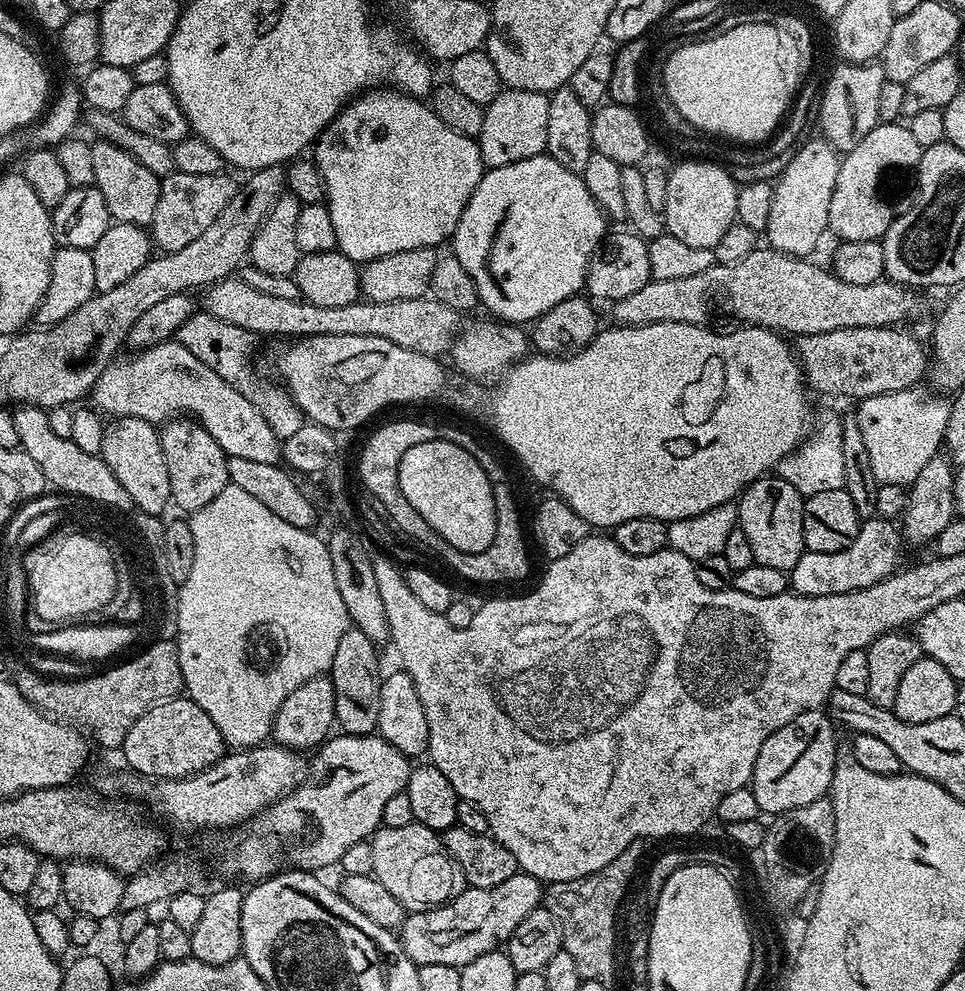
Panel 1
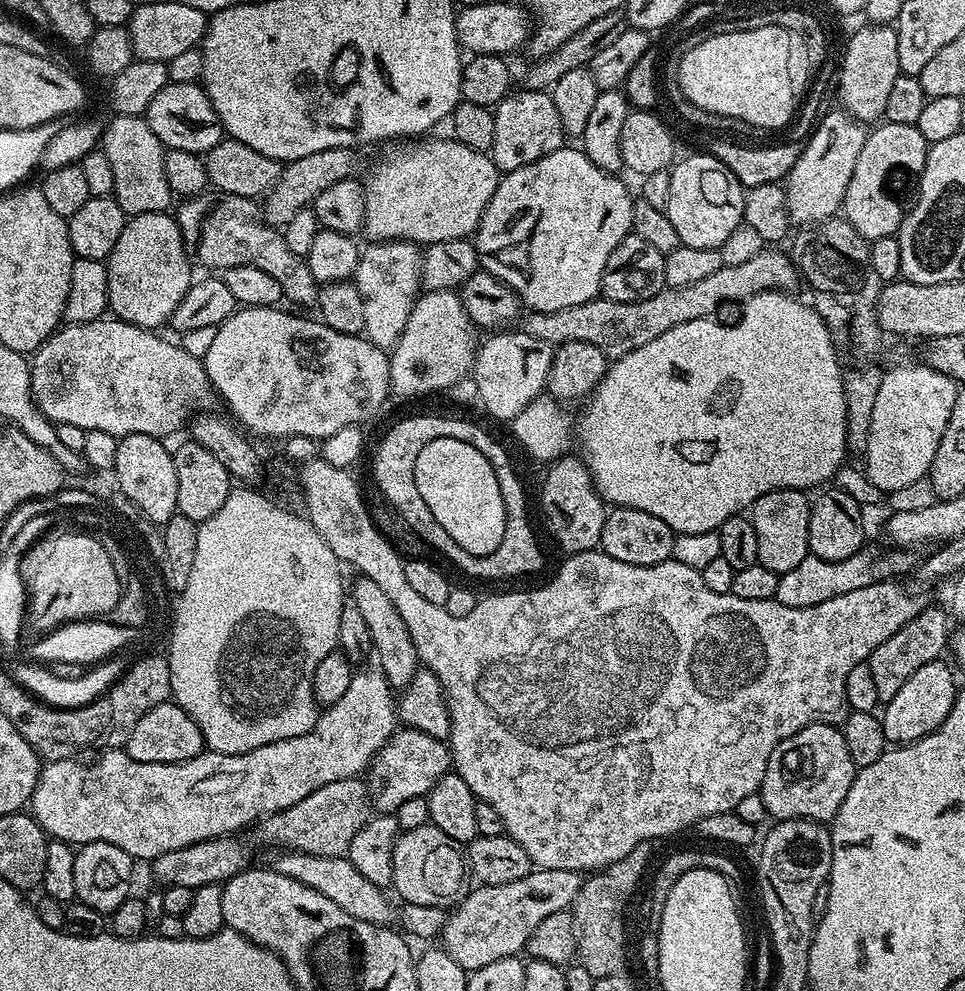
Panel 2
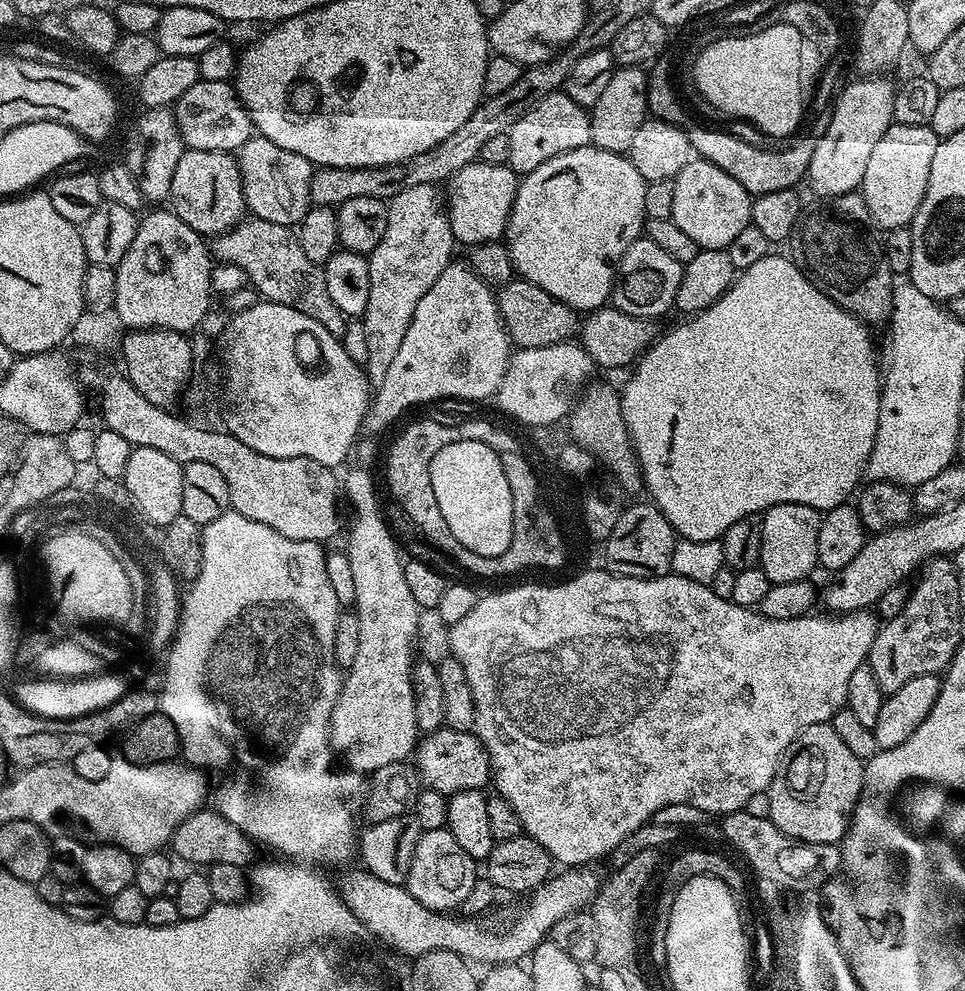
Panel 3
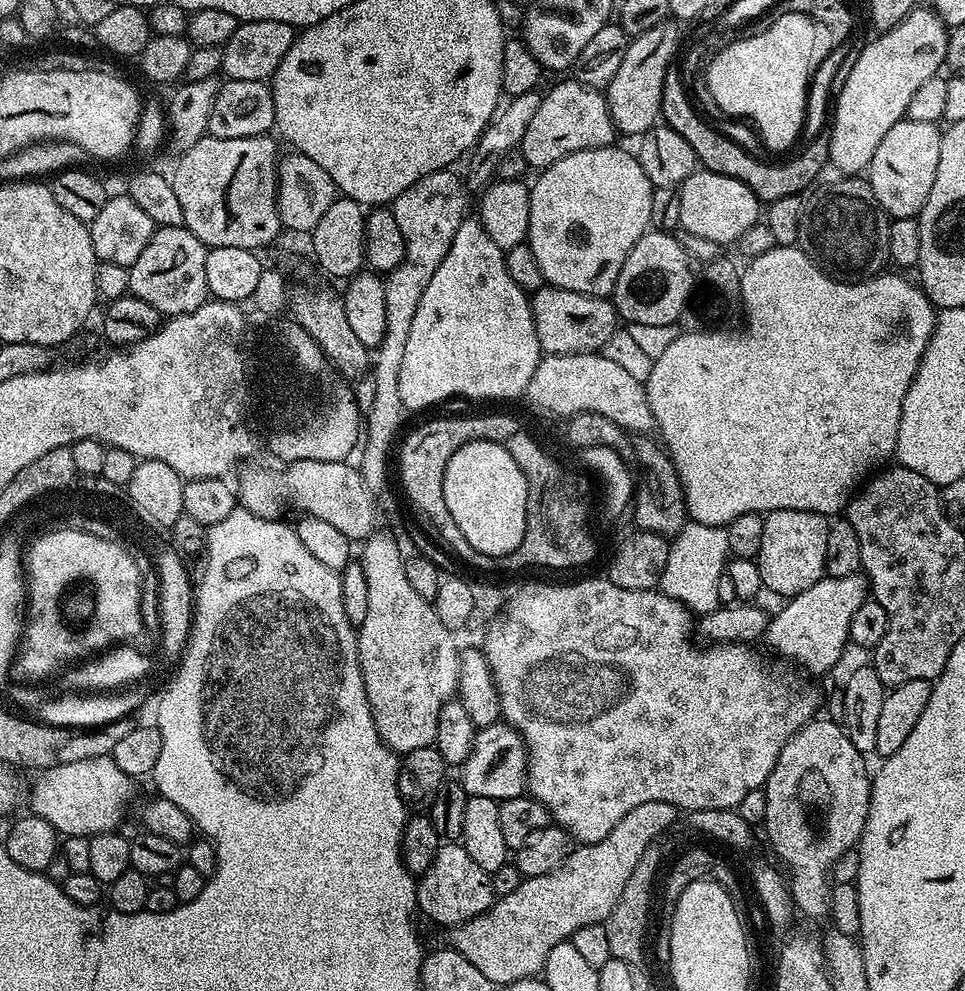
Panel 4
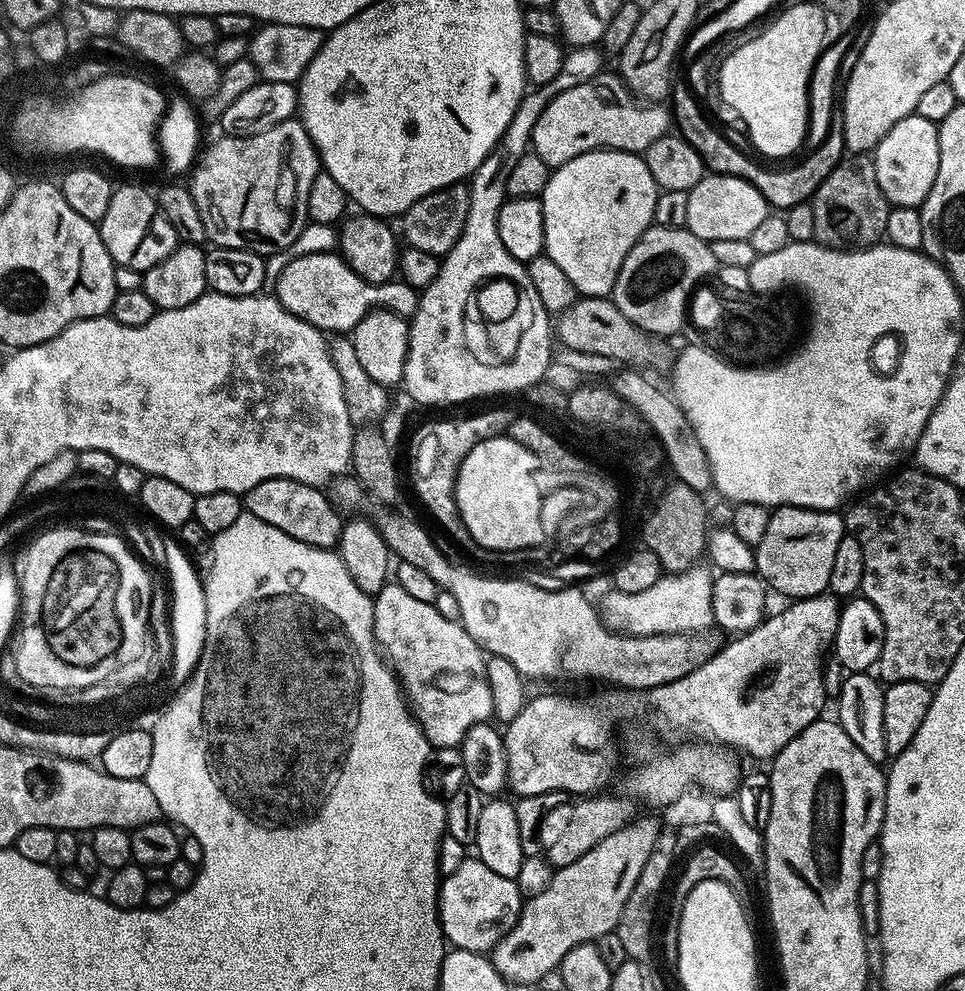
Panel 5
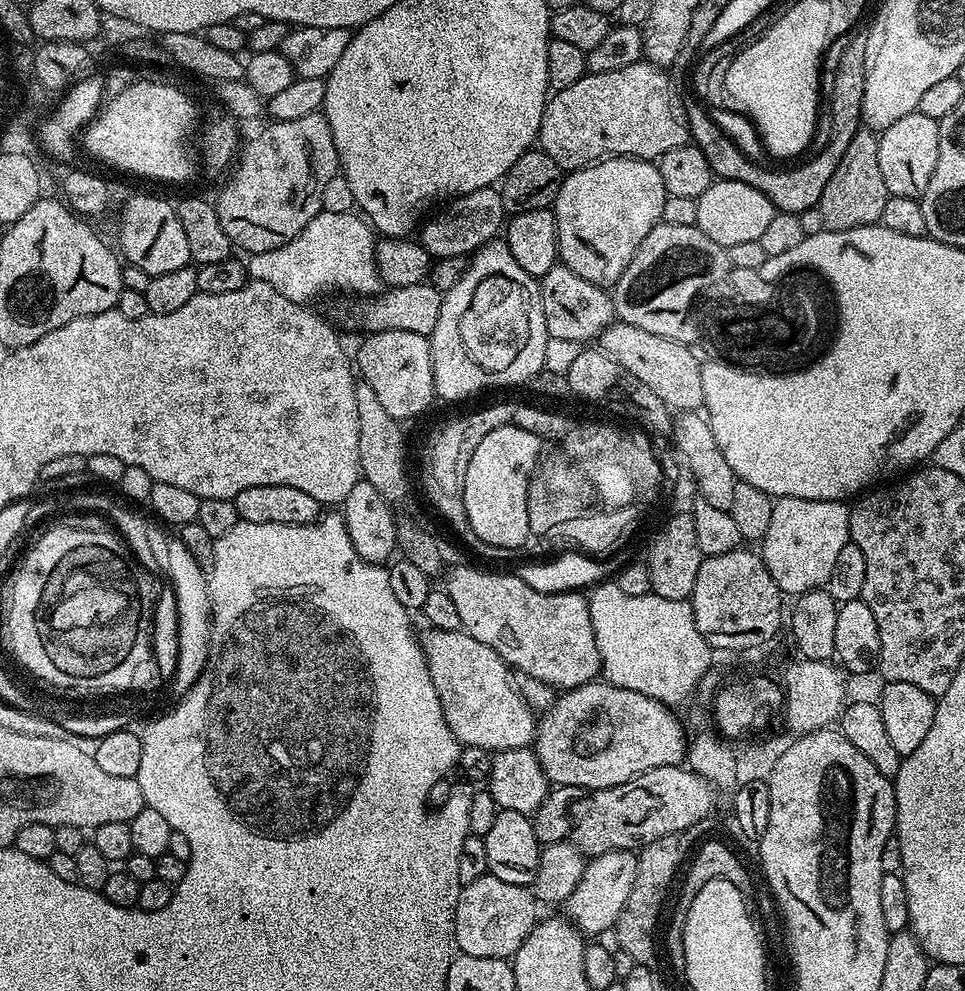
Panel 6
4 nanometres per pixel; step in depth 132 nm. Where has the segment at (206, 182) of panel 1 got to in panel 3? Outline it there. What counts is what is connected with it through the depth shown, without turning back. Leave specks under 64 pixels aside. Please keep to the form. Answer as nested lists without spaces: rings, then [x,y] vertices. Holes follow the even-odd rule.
[[[245,218],[221,236],[215,237],[211,241],[210,252],[221,264],[241,267],[251,287],[255,288],[263,299],[290,306],[298,310],[298,314],[306,314],[306,318],[322,322],[322,326],[326,326],[330,334],[343,337],[346,318],[338,310],[338,306],[334,306],[330,294],[326,294],[323,267],[306,258],[296,232],[291,227]]]

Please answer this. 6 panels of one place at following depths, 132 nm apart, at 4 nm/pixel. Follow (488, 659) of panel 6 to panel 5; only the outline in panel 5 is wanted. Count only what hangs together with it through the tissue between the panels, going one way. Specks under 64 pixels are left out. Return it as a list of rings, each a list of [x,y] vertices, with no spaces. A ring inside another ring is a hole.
[[[394,582],[385,584],[383,590],[376,593],[372,605],[377,645],[400,681],[412,715],[423,728],[433,749],[455,748],[474,726],[489,723],[493,719],[486,653],[478,642],[474,642],[474,638],[470,638],[459,620],[442,618],[435,604],[413,598]]]

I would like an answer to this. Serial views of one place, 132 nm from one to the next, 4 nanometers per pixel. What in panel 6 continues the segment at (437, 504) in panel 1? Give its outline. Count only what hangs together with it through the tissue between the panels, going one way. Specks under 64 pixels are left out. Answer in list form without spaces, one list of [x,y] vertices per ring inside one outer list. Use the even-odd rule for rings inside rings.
[[[510,423],[482,438],[466,469],[466,514],[474,533],[490,546],[514,547],[522,534],[522,478],[540,454],[541,439]]]

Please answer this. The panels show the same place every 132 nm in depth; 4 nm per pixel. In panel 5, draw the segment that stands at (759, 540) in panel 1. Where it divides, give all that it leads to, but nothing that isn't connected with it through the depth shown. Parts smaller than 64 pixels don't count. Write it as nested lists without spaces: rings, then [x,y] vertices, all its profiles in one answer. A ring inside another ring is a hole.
[[[777,508],[766,522],[766,534],[756,549],[756,572],[773,593],[781,592],[789,601],[805,600],[828,592],[830,569],[838,542],[846,535],[839,511],[819,512],[813,508]]]

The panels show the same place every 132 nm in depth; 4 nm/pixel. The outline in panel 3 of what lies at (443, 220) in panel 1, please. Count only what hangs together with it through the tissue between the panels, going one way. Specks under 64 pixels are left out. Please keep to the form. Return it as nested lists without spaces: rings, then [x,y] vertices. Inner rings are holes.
[[[475,160],[470,166],[462,166],[462,170],[458,170],[458,174],[454,174],[447,180],[446,213],[449,218],[449,224],[452,227],[455,243],[460,246],[462,244],[475,246],[499,241],[504,235],[508,219],[512,213],[517,183],[518,174],[513,168],[509,168],[507,164],[487,164],[481,160]]]

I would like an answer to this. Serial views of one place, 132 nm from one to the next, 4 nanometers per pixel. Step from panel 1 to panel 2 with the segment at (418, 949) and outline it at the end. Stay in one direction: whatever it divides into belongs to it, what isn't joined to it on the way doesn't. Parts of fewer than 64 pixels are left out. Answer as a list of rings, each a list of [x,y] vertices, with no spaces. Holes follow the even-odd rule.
[[[536,868],[526,878],[518,878],[518,882],[480,884],[448,912],[442,933],[443,947],[469,973],[498,962],[498,958],[520,956],[544,918],[571,909],[584,881],[585,877],[574,870]]]

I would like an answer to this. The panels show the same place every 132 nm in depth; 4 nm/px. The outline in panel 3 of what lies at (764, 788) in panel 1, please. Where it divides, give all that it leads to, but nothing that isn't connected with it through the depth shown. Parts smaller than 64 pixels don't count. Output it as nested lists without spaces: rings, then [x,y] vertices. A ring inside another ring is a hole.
[[[831,723],[810,726],[790,742],[778,762],[778,770],[768,787],[770,814],[768,819],[795,840],[811,844],[840,844],[864,781],[864,764],[838,738]]]

